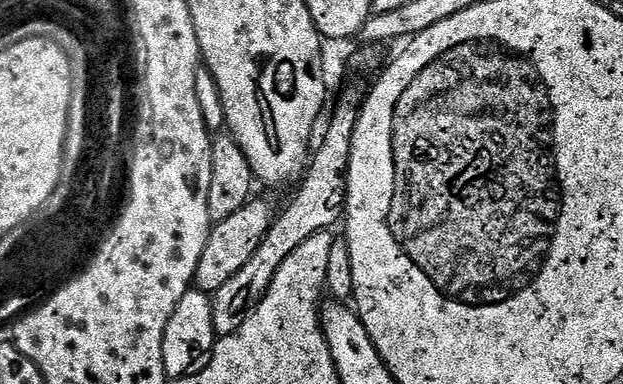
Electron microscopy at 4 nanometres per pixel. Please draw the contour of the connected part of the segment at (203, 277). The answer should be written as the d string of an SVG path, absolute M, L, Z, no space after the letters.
M252 199L245 207L241 207L241 211L233 211L229 219L218 222L212 228L209 243L201 255L201 263L195 272L194 288L214 295L221 287L225 287L225 283L229 283L229 279L233 279L233 275L237 275L249 263L249 259L253 259L253 255L271 232L276 217L276 210L271 210L269 202Z

